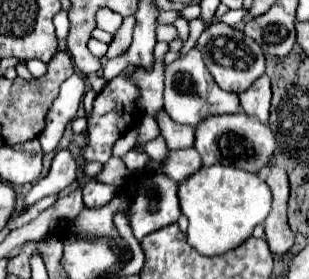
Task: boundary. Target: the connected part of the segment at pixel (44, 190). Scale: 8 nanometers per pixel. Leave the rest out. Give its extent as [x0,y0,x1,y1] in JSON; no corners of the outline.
[25,148,77,208]

